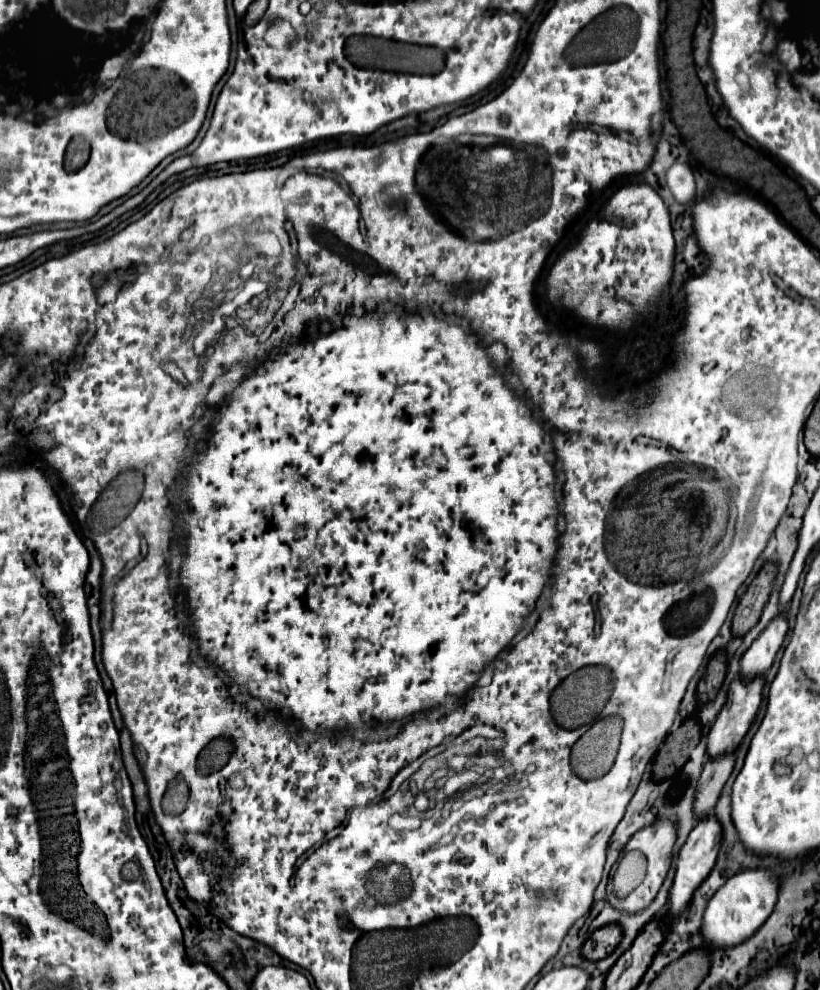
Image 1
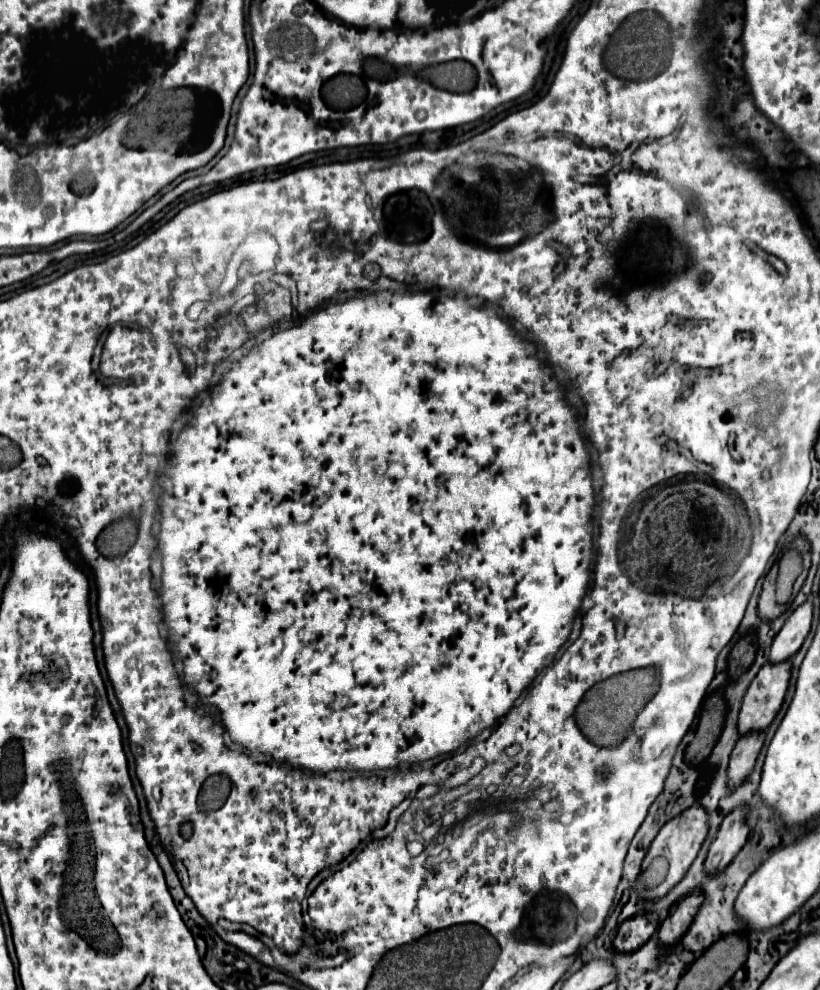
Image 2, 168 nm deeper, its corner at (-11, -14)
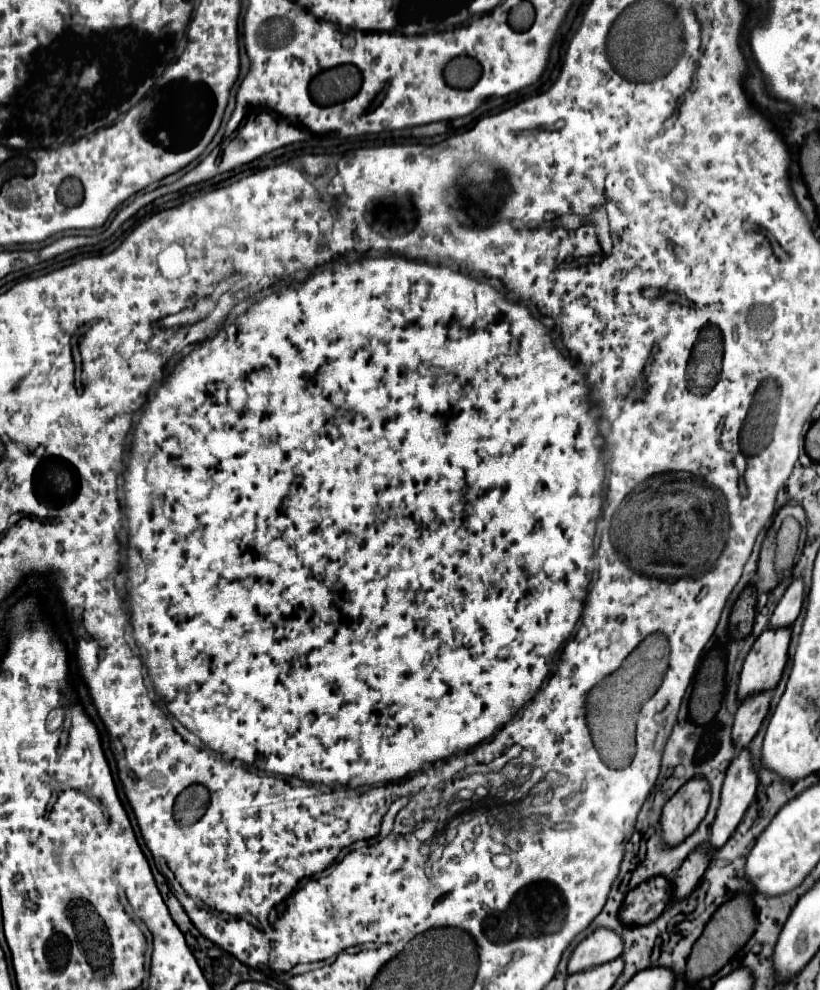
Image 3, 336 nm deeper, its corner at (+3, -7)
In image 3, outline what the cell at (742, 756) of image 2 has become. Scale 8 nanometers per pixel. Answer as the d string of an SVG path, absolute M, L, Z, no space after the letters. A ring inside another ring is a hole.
M760 691L760 693L746 697L740 703L736 717L734 717L734 727L732 727L732 739L738 749L746 747L756 735L756 731L760 729L768 713L770 699L772 699L772 691Z

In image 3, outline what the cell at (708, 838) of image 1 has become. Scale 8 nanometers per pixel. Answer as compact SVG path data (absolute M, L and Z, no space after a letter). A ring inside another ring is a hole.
M744 747L740 749L740 753L734 757L734 761L726 771L720 809L712 823L708 839L714 849L722 847L732 835L732 831L738 827L748 805L754 801L756 787L758 787L758 773L752 767L750 747Z

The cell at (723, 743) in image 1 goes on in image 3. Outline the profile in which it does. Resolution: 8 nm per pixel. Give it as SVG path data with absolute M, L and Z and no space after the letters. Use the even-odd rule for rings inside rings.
M768 627L754 643L750 653L746 655L742 673L740 673L740 689L738 699L744 701L748 695L756 691L770 691L782 677L784 665L788 661L788 645L790 645L788 627L772 629Z

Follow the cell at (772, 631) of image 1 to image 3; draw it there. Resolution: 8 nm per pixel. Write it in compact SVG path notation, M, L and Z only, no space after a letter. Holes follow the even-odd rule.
M796 577L784 591L784 595L770 619L770 625L772 627L792 625L796 621L796 617L800 615L802 601L804 601L804 581L802 581L802 577Z

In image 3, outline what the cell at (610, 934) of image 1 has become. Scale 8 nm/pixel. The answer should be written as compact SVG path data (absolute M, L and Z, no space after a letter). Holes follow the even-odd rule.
M652 877L632 891L628 891L622 907L620 921L624 925L646 925L654 921L672 899L672 883L666 877Z

